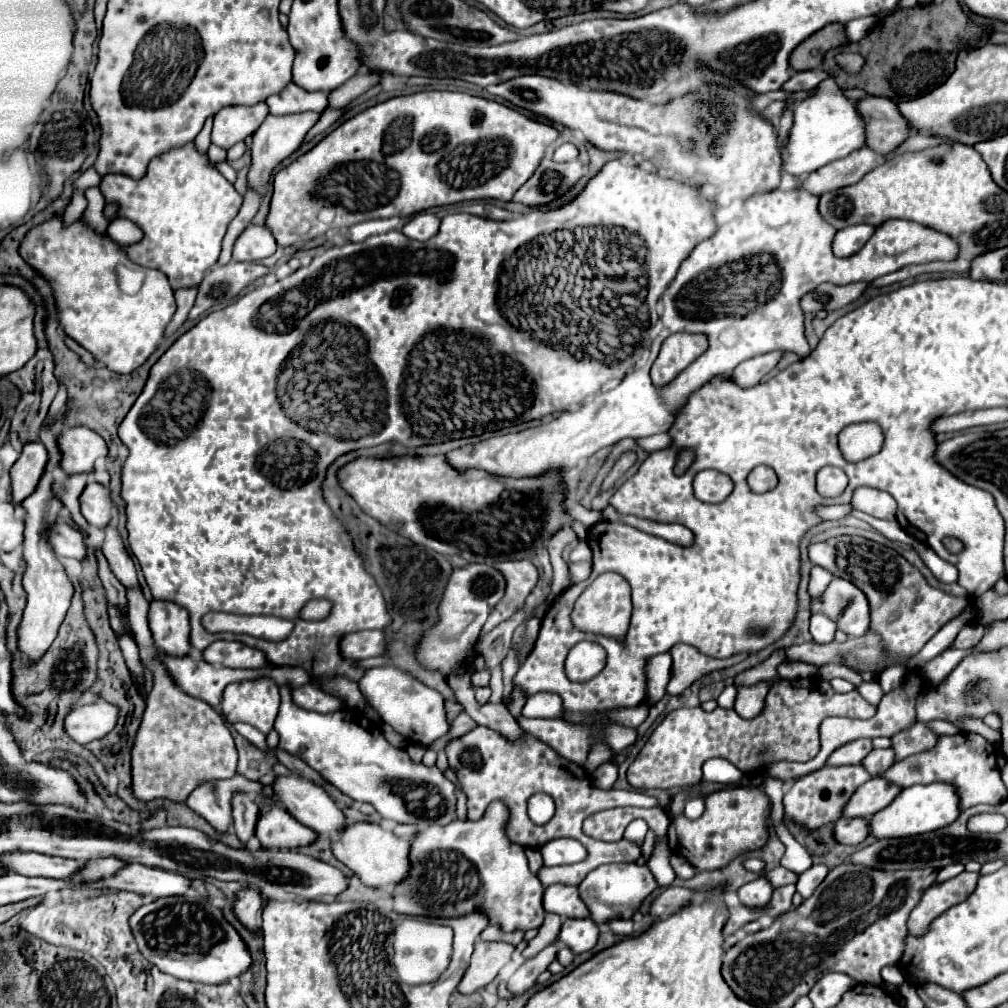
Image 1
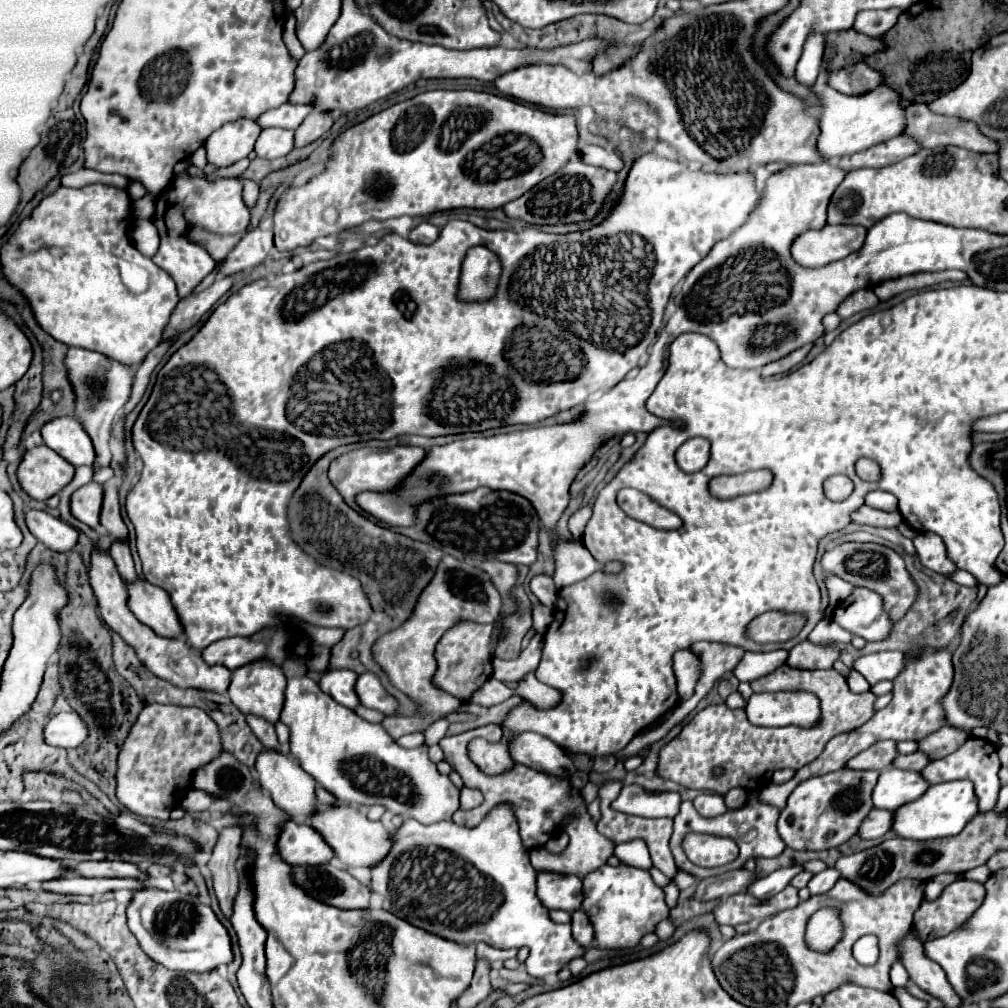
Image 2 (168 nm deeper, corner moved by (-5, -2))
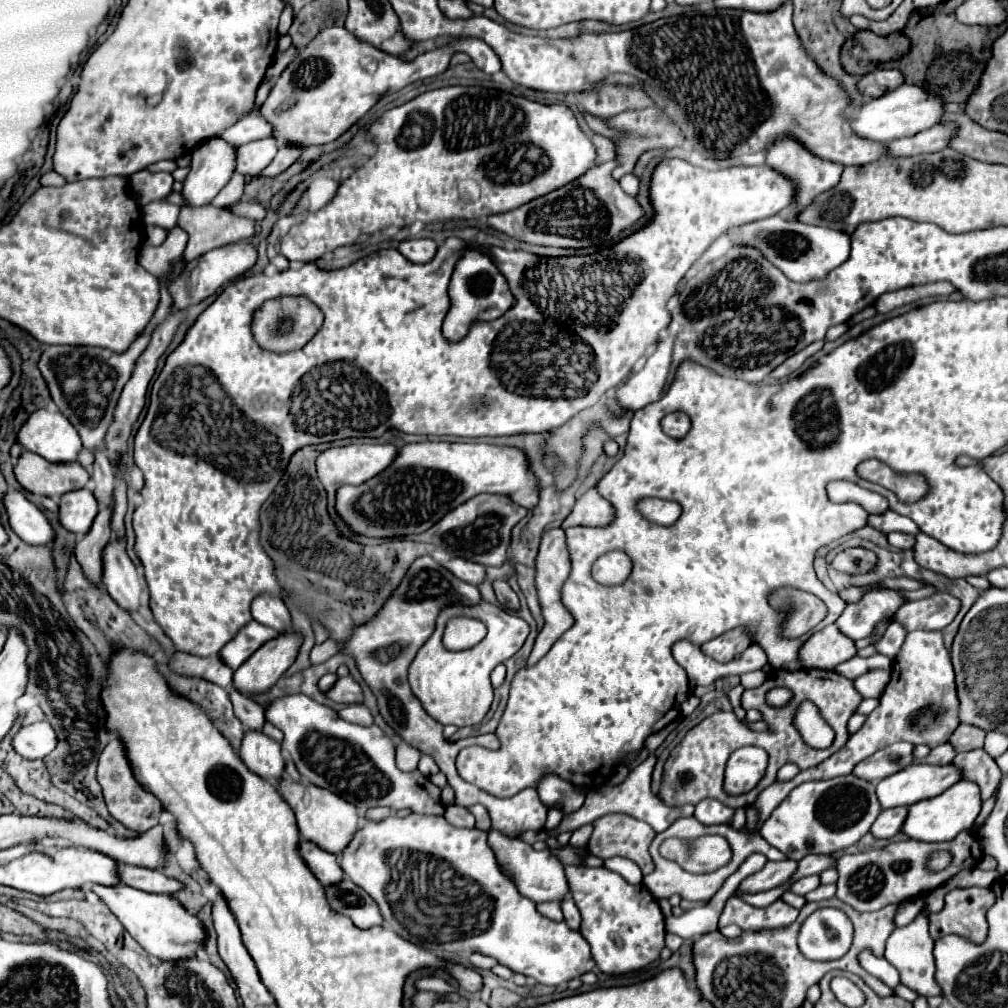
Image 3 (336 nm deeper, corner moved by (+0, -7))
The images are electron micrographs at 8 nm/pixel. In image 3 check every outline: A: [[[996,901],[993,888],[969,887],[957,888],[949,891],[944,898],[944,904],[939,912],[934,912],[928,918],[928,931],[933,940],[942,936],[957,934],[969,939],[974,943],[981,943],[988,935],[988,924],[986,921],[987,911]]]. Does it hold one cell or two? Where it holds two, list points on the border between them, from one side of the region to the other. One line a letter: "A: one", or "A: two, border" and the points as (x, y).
A: one

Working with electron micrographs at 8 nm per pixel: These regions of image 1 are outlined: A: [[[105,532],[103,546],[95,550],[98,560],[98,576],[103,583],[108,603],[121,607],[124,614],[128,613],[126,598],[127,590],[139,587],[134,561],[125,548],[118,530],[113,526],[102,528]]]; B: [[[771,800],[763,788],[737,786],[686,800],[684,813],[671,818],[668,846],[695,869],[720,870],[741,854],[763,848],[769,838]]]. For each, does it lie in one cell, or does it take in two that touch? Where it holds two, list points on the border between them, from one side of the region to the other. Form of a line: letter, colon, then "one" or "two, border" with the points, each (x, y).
A: two, border (100, 549), (115, 578), (126, 590)
B: two, border (705, 796), (704, 809), (697, 818), (686, 818), (683, 813)

